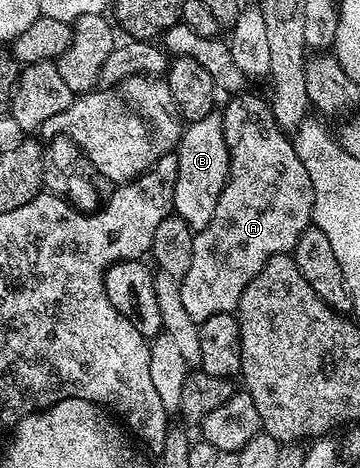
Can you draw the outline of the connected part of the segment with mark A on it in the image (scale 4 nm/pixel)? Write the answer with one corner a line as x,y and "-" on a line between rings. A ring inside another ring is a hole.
242,92
228,99
225,110
220,111
221,129
225,147
229,150
229,178
225,182
211,224
196,231
191,248
191,268
179,280
183,307
191,320
201,323
211,316
232,314
239,300
251,284
251,280
276,254
289,254
295,248
299,236
313,222
313,185
303,160
293,147
292,137
278,126
268,101
257,94

